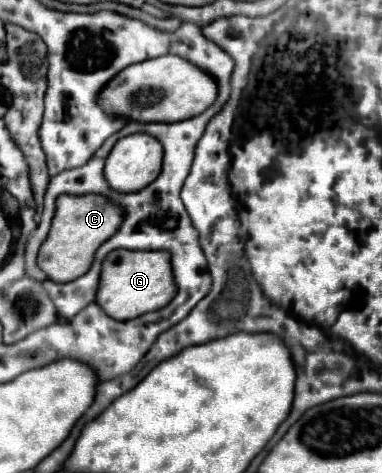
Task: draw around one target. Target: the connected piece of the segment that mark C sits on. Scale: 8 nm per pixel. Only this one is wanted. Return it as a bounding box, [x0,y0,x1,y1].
[37,194,123,282]

